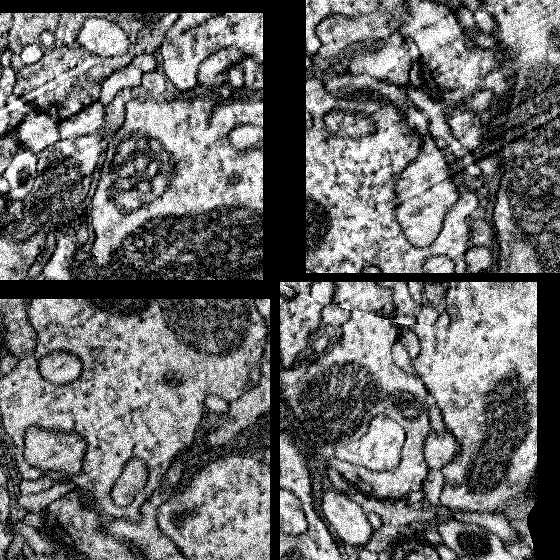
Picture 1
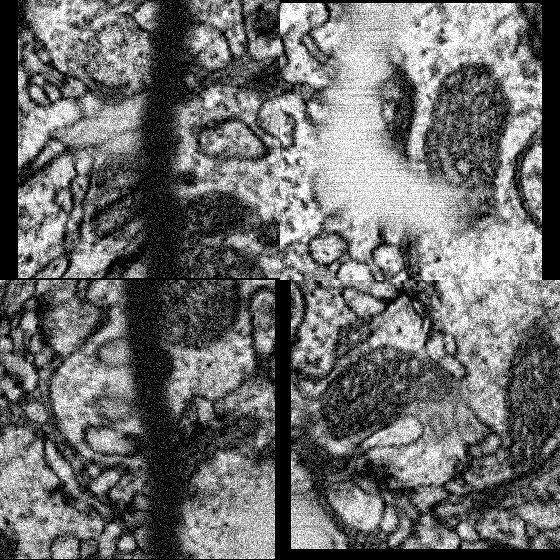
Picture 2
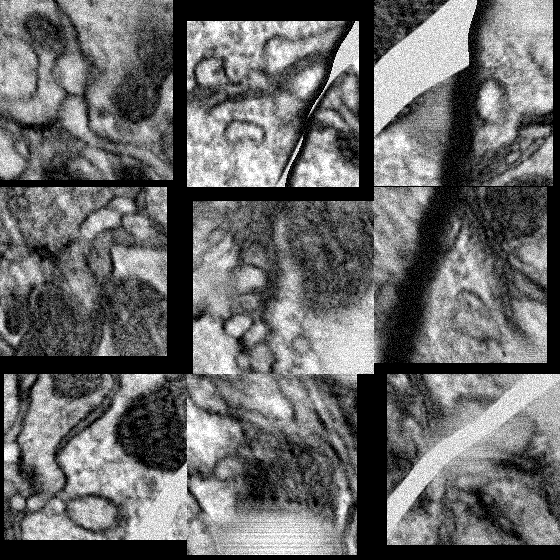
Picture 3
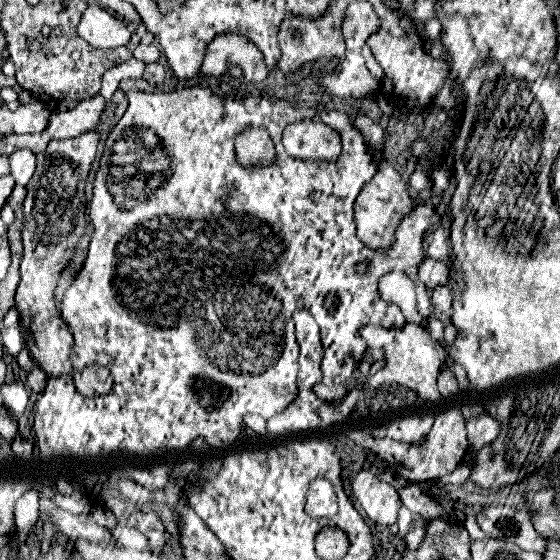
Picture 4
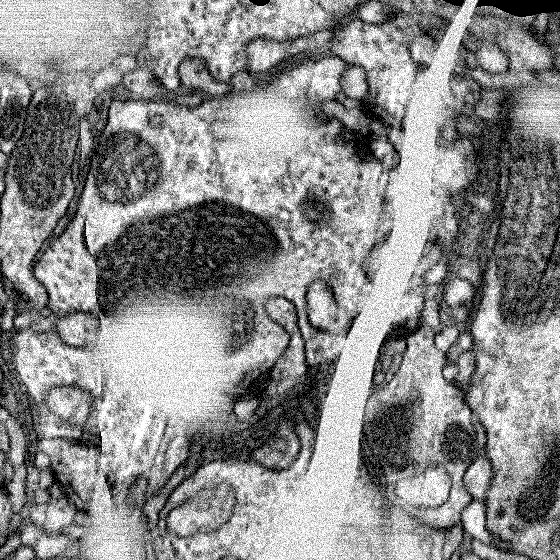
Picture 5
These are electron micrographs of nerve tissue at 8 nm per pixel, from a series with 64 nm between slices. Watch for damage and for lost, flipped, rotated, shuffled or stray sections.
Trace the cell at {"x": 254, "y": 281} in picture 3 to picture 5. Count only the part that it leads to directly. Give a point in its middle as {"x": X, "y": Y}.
{"x": 458, "y": 294}

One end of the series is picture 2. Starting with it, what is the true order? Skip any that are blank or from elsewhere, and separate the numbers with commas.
2, 4, 1, 3, 5

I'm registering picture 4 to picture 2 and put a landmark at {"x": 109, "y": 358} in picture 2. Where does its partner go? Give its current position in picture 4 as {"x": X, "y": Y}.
{"x": 85, "y": 386}

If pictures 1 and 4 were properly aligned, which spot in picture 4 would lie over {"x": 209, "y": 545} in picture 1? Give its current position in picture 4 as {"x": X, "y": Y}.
{"x": 234, "y": 522}

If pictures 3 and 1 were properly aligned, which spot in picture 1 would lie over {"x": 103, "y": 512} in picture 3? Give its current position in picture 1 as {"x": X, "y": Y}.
{"x": 72, "y": 367}

